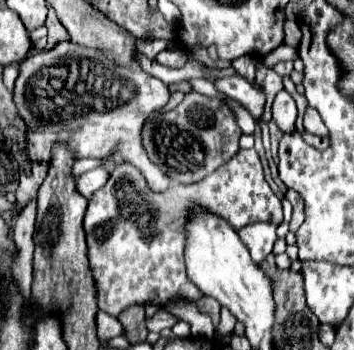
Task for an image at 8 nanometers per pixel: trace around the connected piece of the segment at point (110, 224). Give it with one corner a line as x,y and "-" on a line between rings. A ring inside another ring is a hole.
240,149
230,163
224,163
208,175
206,179
192,183
192,185
176,185
174,191
164,191
156,193
150,191
146,179
134,165
130,163
120,163
110,171
110,179
106,187
96,191
90,199
86,217
84,217
84,231
86,231
86,241
88,241
88,259
90,267
96,279
96,289
98,289
98,307
106,311
112,317
118,317
124,309
132,305
158,305
166,307
172,301
198,301
202,297
202,291
188,279
186,273
186,263
184,263
184,249
186,249
186,223
190,221
192,209
202,207
224,221
228,221
234,231
240,231
246,225
254,223
282,223
282,205
280,199
272,193
270,185
264,179
262,163
258,159
258,153
254,149

